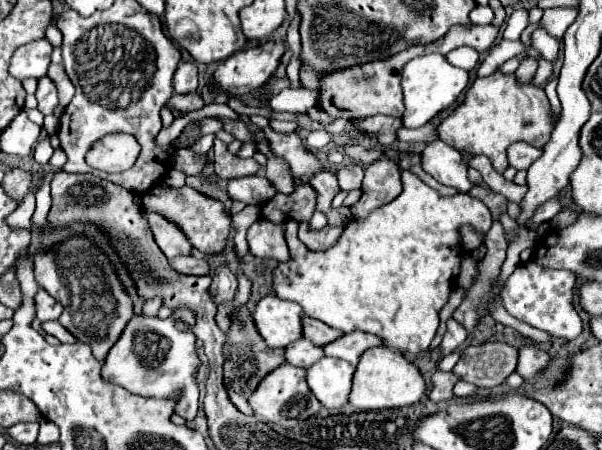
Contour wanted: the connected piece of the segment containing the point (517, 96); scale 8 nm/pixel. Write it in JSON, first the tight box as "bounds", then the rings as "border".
{"bounds":[437,73,556,173],"border":[[[494,73],[476,79],[468,87],[464,99],[458,103],[452,115],[448,115],[440,123],[437,132],[440,139],[460,151],[490,157],[496,171],[504,173],[504,169],[508,167],[506,149],[512,143],[526,141],[542,149],[548,143],[554,125],[556,123],[550,119],[550,103],[544,89],[538,89],[534,85],[518,85],[514,75]]]}

